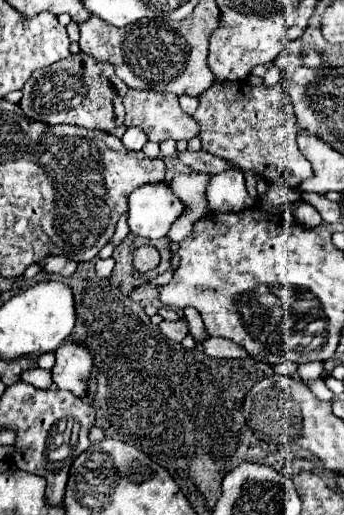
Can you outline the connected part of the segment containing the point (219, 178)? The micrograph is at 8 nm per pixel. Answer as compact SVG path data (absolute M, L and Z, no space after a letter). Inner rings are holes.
M239 169L223 171L219 175L211 175L207 183L207 201L211 213L223 211L245 211L253 207L253 199L245 189L245 177Z

